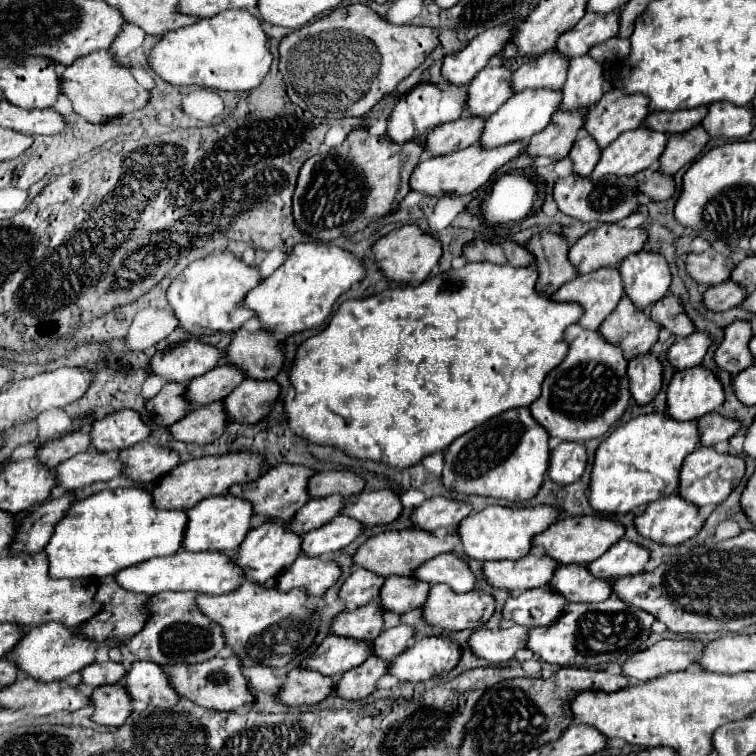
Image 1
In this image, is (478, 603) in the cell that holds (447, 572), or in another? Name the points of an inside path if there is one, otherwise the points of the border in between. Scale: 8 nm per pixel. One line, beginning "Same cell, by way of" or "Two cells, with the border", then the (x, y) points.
Two cells, with the border (431, 585), (444, 583), (450, 586), (450, 588), (452, 588), (452, 590), (454, 590), (454, 592), (457, 593), (471, 592), (472, 590), (476, 589)

